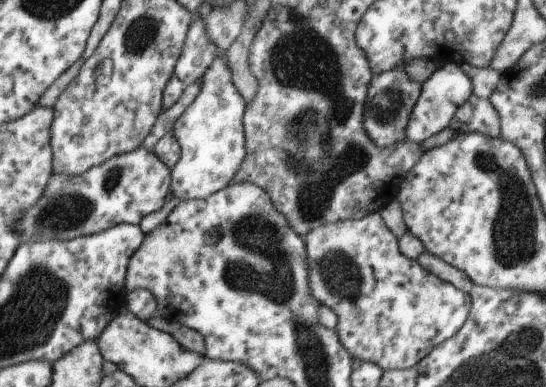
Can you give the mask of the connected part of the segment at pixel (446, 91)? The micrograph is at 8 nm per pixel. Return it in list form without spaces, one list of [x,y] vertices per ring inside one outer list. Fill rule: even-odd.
[[[445,62],[444,67],[436,71],[421,84],[421,94],[413,107],[406,130],[406,141],[421,144],[444,128],[447,128],[458,107],[468,101],[472,95],[471,79],[454,62]]]

